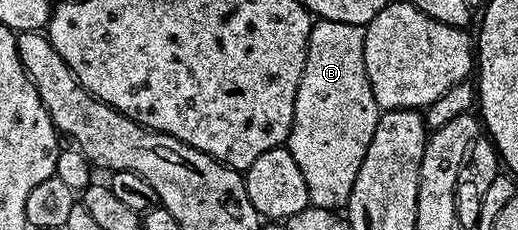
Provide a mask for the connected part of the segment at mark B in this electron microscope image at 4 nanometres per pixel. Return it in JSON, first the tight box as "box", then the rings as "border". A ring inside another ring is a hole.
{"box":[286,19,381,210],"border":[[[317,19],[308,39],[306,66],[286,145],[306,178],[311,207],[340,210],[347,205],[381,111],[364,65],[364,28],[350,22]]]}

